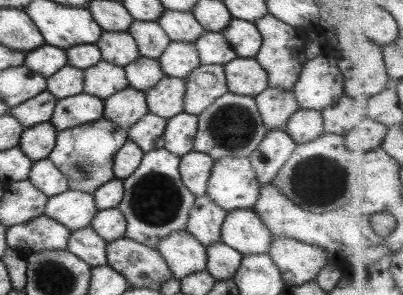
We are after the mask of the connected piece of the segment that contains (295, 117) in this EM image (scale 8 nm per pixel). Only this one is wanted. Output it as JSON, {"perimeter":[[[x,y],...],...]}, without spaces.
{"perimeter":[[[298,109],[289,116],[283,129],[296,144],[311,141],[323,132],[322,115],[318,111]]]}

